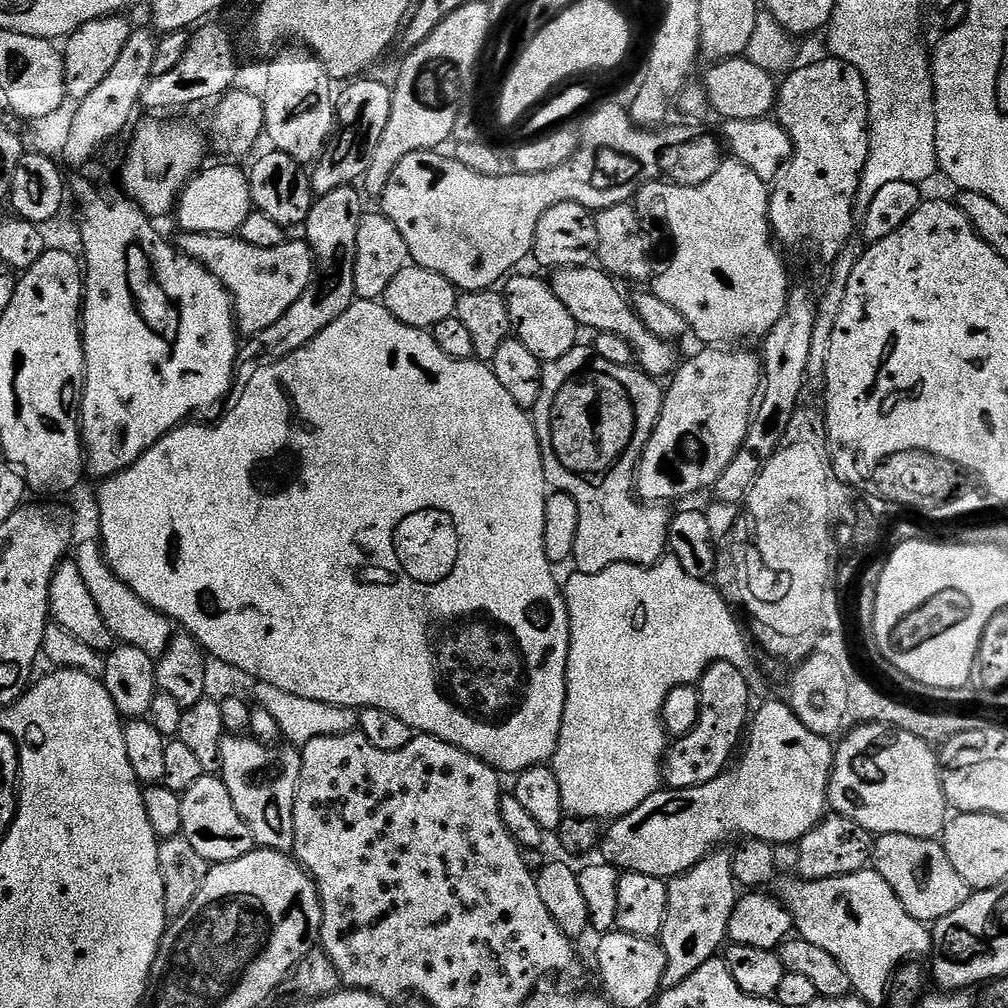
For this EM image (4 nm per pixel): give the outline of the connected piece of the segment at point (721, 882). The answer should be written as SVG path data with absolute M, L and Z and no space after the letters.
M724 851L709 852L690 870L667 881L666 918L658 937L658 943L666 954L664 988L673 988L678 986L678 982L690 978L702 962L717 959L718 953L725 947L730 914L734 914L738 899L738 885L732 873L732 852Z

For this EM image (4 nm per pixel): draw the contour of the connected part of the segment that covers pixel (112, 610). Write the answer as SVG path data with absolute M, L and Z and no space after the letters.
M92 538L92 540L84 540L79 544L80 541L74 548L74 559L78 571L82 574L95 604L98 605L98 614L102 614L113 637L120 644L134 646L154 658L161 657L173 638L173 621L163 616L158 610L154 610L154 606L142 602L142 598L138 598L138 594L134 594L134 590L130 590L126 582L122 582L115 576L104 558L99 539Z

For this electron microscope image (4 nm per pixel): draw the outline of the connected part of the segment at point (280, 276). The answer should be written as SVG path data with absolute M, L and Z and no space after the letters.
M185 232L179 238L180 251L210 270L210 274L214 274L214 278L218 278L218 282L222 282L224 289L232 296L232 310L236 314L236 326L241 337L259 336L274 326L274 322L278 322L278 318L282 318L282 314L286 314L286 310L302 298L306 289L313 287L314 257L303 239L289 239L282 246L263 248L250 246L250 242L235 235Z

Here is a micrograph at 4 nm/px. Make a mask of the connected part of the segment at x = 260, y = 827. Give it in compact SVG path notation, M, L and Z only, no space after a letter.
M228 734L222 742L220 758L219 775L226 790L230 790L230 798L234 798L238 814L250 826L253 841L261 848L291 853L300 752L292 746L263 744L248 734Z

